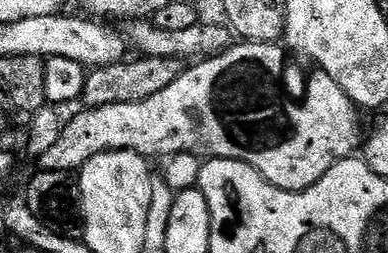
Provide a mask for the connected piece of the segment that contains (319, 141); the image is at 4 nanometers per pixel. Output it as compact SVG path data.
M248 42L234 43L233 47L228 48L226 52L221 52L218 56L210 56L201 58L196 61L197 64L186 67L183 74L179 74L179 78L175 78L175 82L171 82L171 86L167 86L163 90L159 90L159 94L151 94L151 98L147 98L143 102L123 102L115 106L99 106L98 108L82 107L81 112L77 112L73 117L65 120L65 129L63 134L59 134L58 140L51 145L51 150L47 150L39 157L39 164L46 172L67 172L76 173L87 162L91 162L91 158L95 158L104 152L138 152L140 156L146 158L154 158L153 156L161 156L160 158L168 158L179 154L180 152L190 152L202 158L216 158L218 160L238 160L247 166L251 166L257 173L267 182L271 182L271 186L275 186L279 190L287 190L288 192L302 192L311 187L315 182L319 182L319 178L323 178L323 174L327 174L327 170L331 170L331 166L335 166L339 160L350 159L354 155L353 152L362 147L363 144L363 128L361 132L361 116L356 104L352 98L339 86L339 82L335 82L335 78L331 78L326 72L314 71L314 76L309 80L309 89L305 92L305 101L302 104L296 104L293 100L285 97L285 92L281 89L281 79L285 76L285 52L286 49L280 43L275 44L251 44Z

